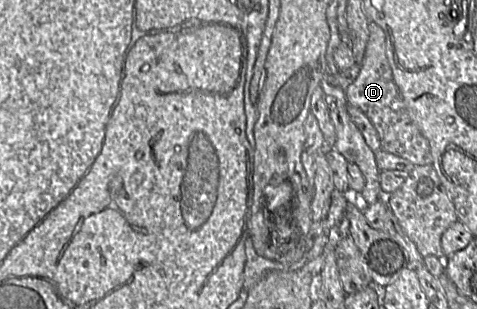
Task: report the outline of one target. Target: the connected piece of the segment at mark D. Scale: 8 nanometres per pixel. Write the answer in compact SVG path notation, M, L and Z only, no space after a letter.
M369 22L369 37L361 71L346 92L348 105L360 109L369 118L380 139L380 150L410 161L415 166L432 165L428 140L413 123L401 93L394 82L391 65L386 54L386 36L376 23Z

